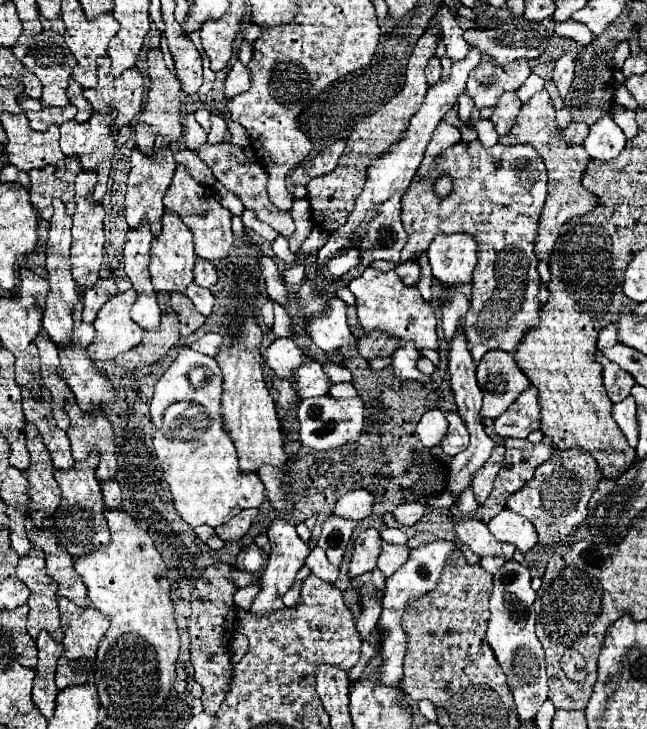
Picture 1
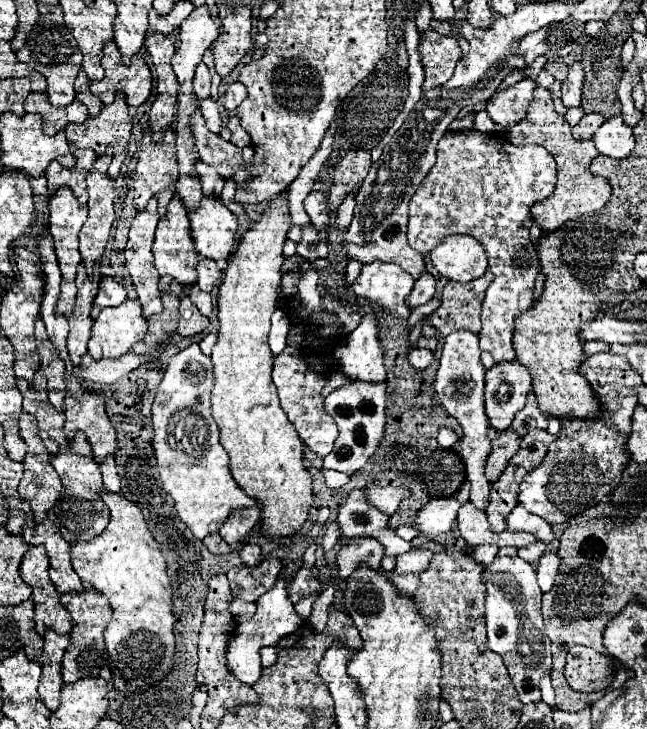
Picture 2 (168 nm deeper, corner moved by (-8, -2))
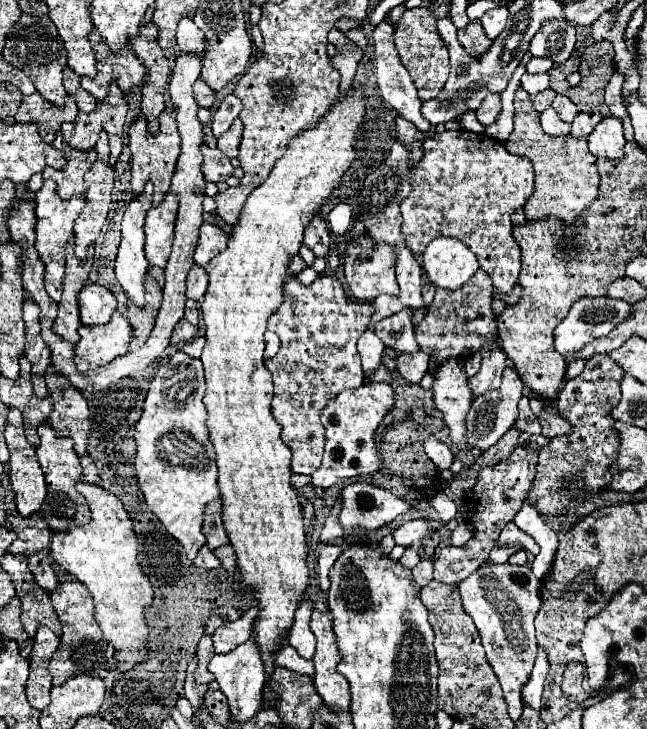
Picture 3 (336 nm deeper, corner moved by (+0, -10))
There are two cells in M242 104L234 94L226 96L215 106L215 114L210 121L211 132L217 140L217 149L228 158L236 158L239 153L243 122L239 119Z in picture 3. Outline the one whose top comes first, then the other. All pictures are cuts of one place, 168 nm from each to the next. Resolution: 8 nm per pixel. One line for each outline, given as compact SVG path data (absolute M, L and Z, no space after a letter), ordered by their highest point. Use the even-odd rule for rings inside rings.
M234 94L226 96L219 105L215 106L216 113L212 116L210 126L216 139L230 128L235 118L239 117L242 108L241 101Z
M237 117L230 125L230 128L218 137L217 149L228 158L236 158L239 153L241 132L243 132L243 122Z

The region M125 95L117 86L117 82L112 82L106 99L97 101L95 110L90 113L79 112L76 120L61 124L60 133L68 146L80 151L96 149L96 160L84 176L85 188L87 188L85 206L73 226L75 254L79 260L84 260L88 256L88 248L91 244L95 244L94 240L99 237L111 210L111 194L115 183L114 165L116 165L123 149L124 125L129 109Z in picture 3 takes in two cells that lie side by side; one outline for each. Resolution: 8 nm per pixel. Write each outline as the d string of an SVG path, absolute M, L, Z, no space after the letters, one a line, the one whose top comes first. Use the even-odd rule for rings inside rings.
M112 82L108 89L108 95L106 99L97 101L96 109L90 113L79 112L76 120L61 124L61 136L63 136L64 142L76 148L76 150L87 151L89 149L95 149L97 140L102 131L106 131L109 140L109 149L111 151L109 155L109 166L114 167L118 157L120 156L123 144L124 125L126 121L126 115L129 109L126 94L122 93L117 86L117 82Z
M106 131L101 132L95 149L96 160L94 160L92 167L84 176L85 188L87 188L85 193L85 206L82 208L73 226L75 254L76 257L79 257L79 260L84 260L88 256L89 246L95 244L94 240L99 237L102 228L106 224L108 213L111 210L111 194L115 183L115 169L109 166L109 155L111 151L109 149L109 140Z

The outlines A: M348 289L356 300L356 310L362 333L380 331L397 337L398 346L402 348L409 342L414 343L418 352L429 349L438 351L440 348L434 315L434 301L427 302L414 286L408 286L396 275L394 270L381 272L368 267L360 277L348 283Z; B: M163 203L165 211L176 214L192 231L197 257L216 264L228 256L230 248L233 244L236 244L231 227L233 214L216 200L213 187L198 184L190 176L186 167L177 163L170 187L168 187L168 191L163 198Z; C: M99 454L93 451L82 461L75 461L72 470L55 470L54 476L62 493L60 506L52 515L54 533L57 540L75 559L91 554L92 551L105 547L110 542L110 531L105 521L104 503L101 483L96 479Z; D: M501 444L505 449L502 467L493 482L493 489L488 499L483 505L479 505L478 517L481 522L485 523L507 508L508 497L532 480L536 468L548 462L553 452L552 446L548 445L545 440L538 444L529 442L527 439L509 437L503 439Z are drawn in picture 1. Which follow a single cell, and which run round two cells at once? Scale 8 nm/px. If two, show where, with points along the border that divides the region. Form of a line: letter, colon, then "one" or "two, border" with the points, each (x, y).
A: one
B: one
C: one
D: one

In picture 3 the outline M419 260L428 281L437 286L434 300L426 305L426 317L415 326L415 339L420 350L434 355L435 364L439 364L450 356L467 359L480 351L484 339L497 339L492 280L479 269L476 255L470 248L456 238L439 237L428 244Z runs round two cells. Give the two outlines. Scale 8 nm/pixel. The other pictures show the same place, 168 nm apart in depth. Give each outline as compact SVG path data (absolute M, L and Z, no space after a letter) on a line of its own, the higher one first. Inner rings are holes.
M452 237L436 238L419 260L428 281L446 290L458 290L479 270L476 255L464 242Z
M481 269L476 271L471 280L458 290L446 290L437 287L434 300L426 305L426 317L415 326L416 343L420 345L420 350L428 355L436 357L435 364L444 361L445 357L473 356L480 351L484 339L497 339L496 317L492 310L492 287L491 278Z

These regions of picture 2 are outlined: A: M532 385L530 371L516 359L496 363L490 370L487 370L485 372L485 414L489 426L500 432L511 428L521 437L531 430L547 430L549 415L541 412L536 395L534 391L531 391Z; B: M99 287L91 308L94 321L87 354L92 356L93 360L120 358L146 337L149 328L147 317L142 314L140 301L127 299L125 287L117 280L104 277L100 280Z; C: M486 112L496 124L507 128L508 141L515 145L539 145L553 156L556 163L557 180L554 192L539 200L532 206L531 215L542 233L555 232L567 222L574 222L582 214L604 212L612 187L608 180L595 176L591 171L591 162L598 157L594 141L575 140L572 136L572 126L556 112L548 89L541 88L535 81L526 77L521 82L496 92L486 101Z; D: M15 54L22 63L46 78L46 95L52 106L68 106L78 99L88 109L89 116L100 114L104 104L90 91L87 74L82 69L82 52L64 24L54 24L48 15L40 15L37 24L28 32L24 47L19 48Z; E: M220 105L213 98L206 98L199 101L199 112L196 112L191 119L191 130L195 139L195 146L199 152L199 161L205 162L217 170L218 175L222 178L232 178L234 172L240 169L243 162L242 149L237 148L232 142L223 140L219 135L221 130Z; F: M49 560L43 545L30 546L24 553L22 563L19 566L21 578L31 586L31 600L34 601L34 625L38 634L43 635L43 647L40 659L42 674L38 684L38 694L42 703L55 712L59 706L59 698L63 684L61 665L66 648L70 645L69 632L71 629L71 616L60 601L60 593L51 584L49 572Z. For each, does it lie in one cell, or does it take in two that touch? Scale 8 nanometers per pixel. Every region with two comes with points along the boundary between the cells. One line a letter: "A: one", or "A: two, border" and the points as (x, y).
A: two, border (530, 390), (526, 395), (525, 403), (515, 414), (510, 427)
B: two, border (127, 299), (118, 305), (104, 307), (95, 319)
C: two, border (537, 85), (532, 91), (532, 97), (528, 102), (523, 117), (507, 129)
D: two, border (81, 68), (74, 81), (76, 98)
E: two, border (199, 110), (205, 125), (218, 135)
F: two, border (68, 634), (59, 633), (49, 628), (43, 635)

